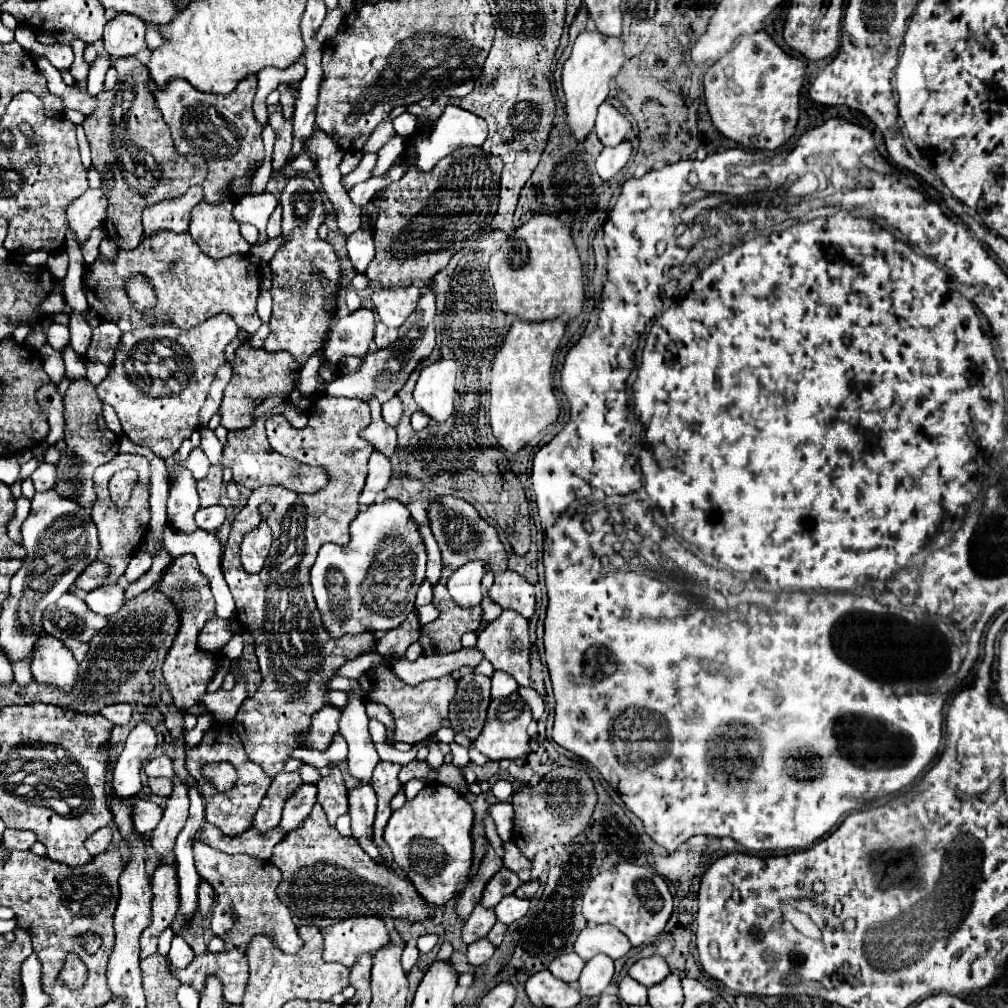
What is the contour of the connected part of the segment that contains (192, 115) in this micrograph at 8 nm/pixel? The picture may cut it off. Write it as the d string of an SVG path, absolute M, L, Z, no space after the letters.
M256 75L244 77L234 93L222 97L214 93L202 93L194 89L182 77L172 77L162 89L154 85L156 107L160 109L166 125L172 131L174 149L178 155L200 155L208 163L208 175L204 181L204 199L218 203L228 197L228 191L234 187L236 195L242 195L246 175L254 163L264 161L262 145L262 125L256 121L252 111L252 101L256 95Z

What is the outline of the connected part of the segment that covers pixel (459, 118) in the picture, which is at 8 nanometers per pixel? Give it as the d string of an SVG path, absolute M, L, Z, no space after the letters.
M448 105L440 119L434 123L430 137L414 139L416 165L432 169L442 157L450 155L462 145L482 145L488 135L488 125L478 115L460 107Z

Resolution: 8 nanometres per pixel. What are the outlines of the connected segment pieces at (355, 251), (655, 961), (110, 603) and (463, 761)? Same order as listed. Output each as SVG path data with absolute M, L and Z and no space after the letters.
M358 229L348 237L348 253L352 259L354 269L366 269L370 261L374 259L374 241L372 241L372 231Z
M652 955L652 957L646 957L646 959L638 959L638 961L630 967L630 971L628 971L628 975L630 975L632 979L640 981L640 983L646 985L646 987L652 987L652 985L664 981L664 977L666 977L668 973L670 973L670 969L668 969L666 961L664 961L660 955Z
M102 585L84 595L84 603L102 617L112 617L124 605L124 589L120 585Z
M456 742L450 744L451 752L453 754L452 764L460 770L470 761L469 750L458 745Z

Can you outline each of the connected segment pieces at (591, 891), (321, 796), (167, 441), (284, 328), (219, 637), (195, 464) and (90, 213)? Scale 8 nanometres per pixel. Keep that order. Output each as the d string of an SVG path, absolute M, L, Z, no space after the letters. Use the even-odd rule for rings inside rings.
M620 863L614 871L598 873L584 893L582 915L592 923L610 923L618 927L634 947L662 933L672 915L672 895L666 881L648 867L634 863Z
M328 765L328 767L332 773L322 777L316 785L318 785L318 803L326 811L328 823L334 825L340 815L348 813L348 793L346 793L340 769L334 765Z
M218 313L190 331L180 331L174 325L146 325L128 333L122 333L122 339L116 349L116 359L110 365L108 377L96 387L98 399L114 407L126 437L136 443L152 449L158 457L172 457L182 441L190 437L198 425L198 411L206 401L206 393L216 377L216 369L226 363L224 349L238 335L238 325L226 313Z
M306 177L288 179L288 183L286 183L282 195L280 195L280 203L282 203L282 209L284 209L284 215L282 215L284 243L270 261L270 269L272 269L272 289L270 289L270 293L272 293L272 299L274 299L274 313L272 313L272 319L270 319L270 335L264 341L264 349L270 351L270 353L288 351L298 361L298 365L304 365L310 355L322 351L324 339L326 339L328 329L330 329L330 323L328 323L330 315L338 311L340 261L338 261L332 245L318 237L318 227L324 223L326 215L324 215L322 197L320 197L320 193L318 193L318 189L314 187L312 181L308 181ZM320 277L326 277L326 281L328 281L326 287L322 287Z
M212 617L202 633L198 635L198 645L202 645L202 649L206 649L206 653L220 653L222 647L232 639L232 631L228 621L220 619L220 617Z
M200 447L192 449L192 453L188 455L188 459L182 465L194 475L194 479L202 479L210 467L210 463L208 463L208 459Z
M104 187L88 189L82 197L72 201L70 207L66 209L68 227L74 231L74 239L78 245L88 241L90 231L104 223L106 207L108 207L106 191L108 189L104 189Z

